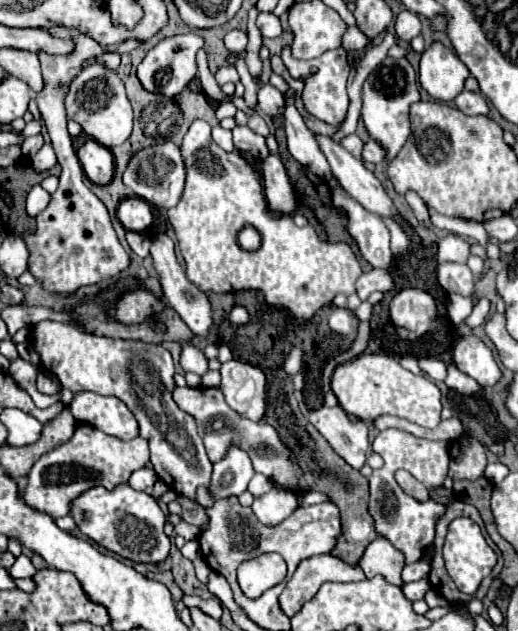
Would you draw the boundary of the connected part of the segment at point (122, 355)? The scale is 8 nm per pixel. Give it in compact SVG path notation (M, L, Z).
M54 321L34 325L30 343L40 357L42 369L56 375L64 389L72 393L92 391L98 395L112 395L128 405L138 421L140 437L150 443L150 463L170 489L194 499L200 485L210 487L212 463L204 451L194 417L184 413L172 399L176 387L174 363L162 345L86 335L72 325Z

